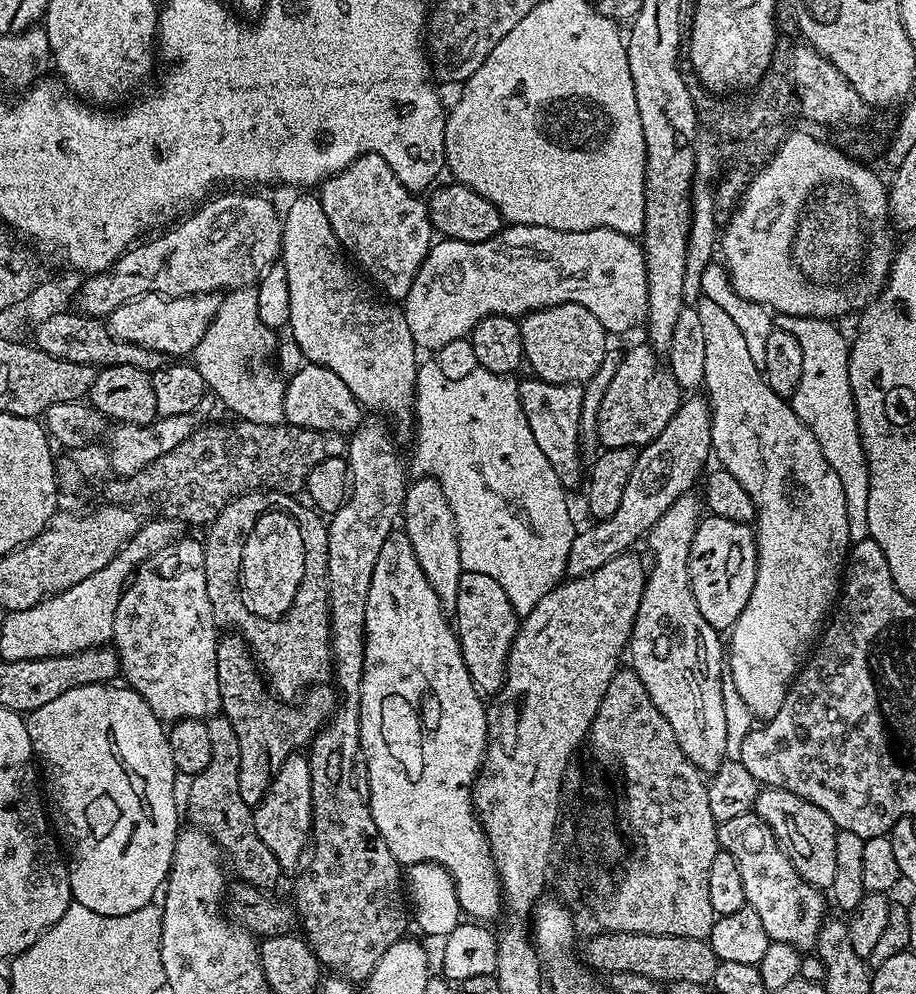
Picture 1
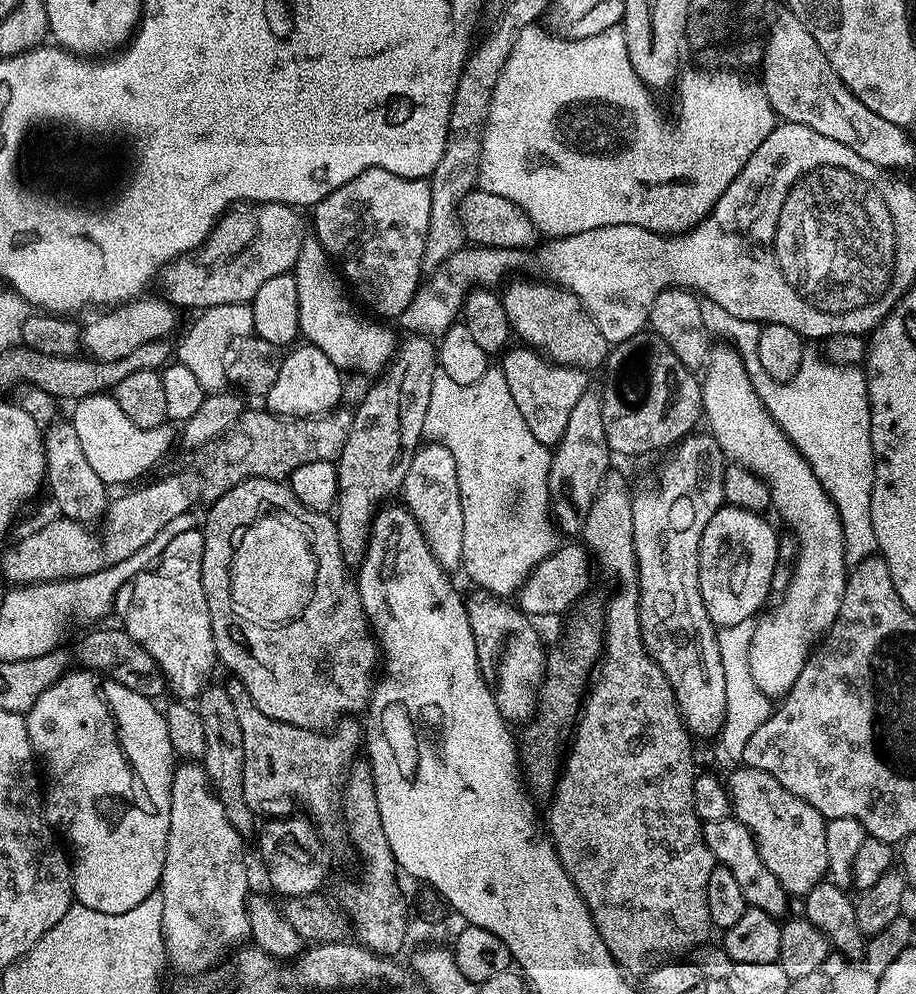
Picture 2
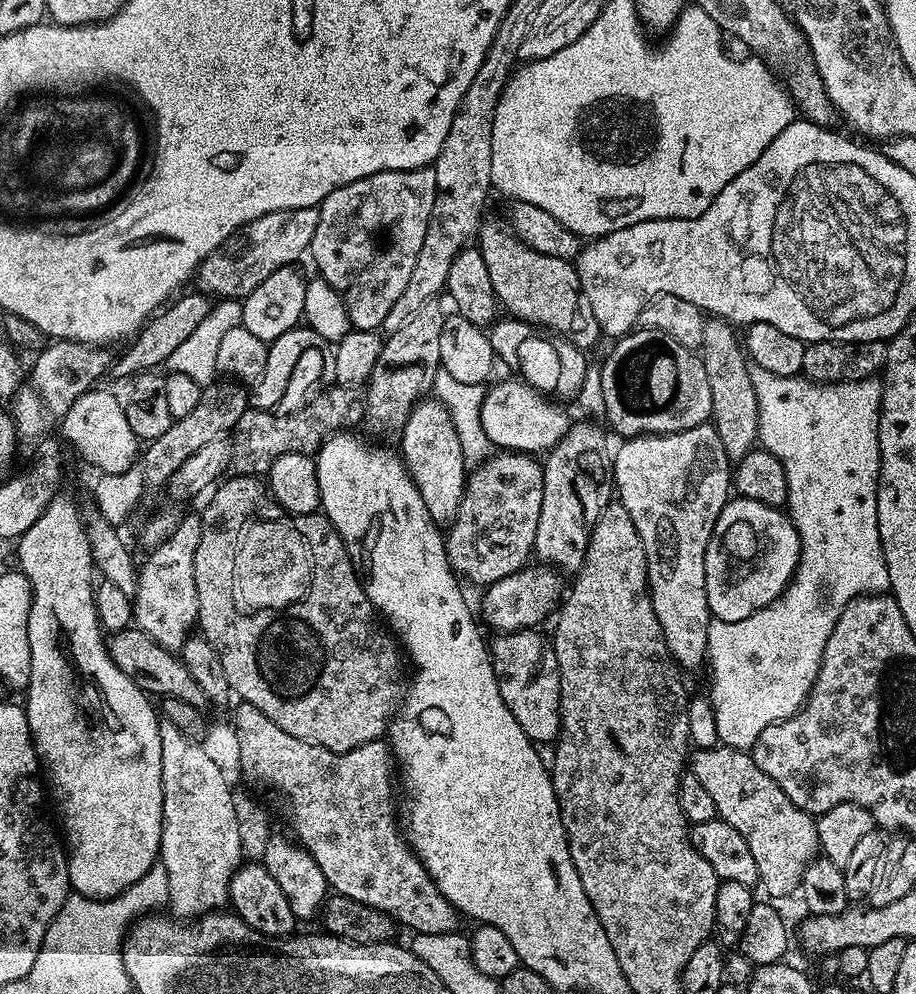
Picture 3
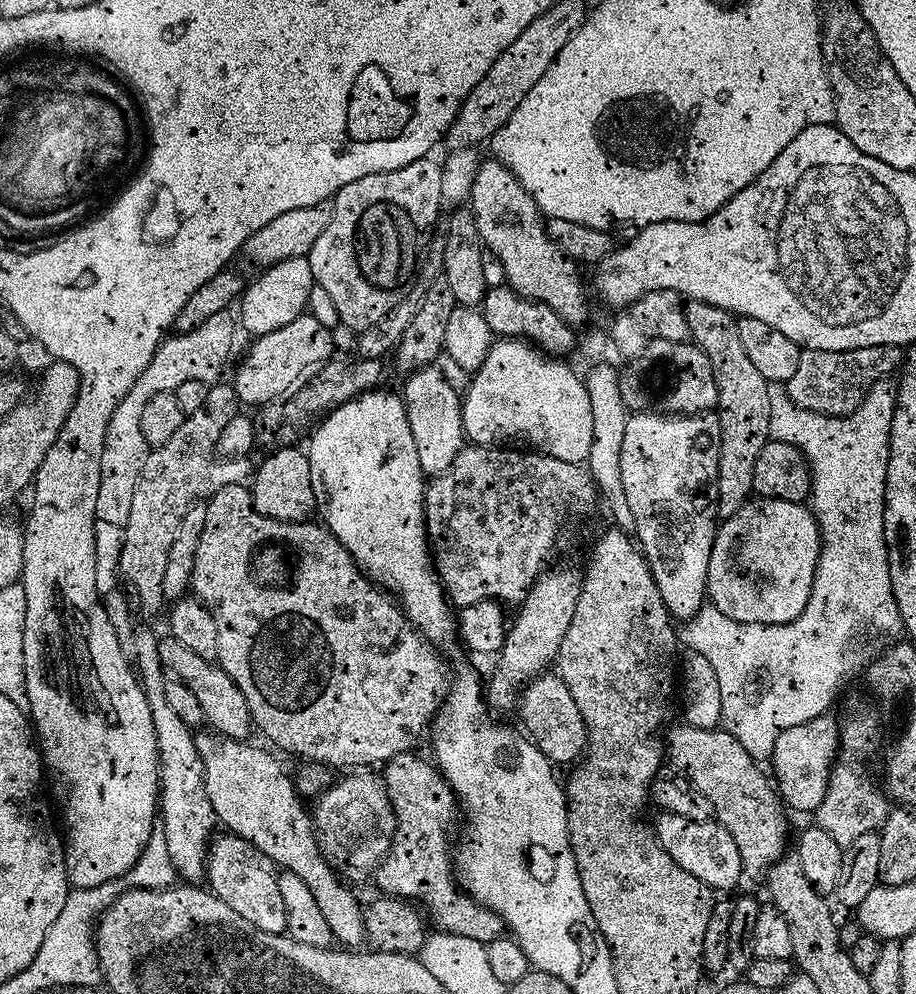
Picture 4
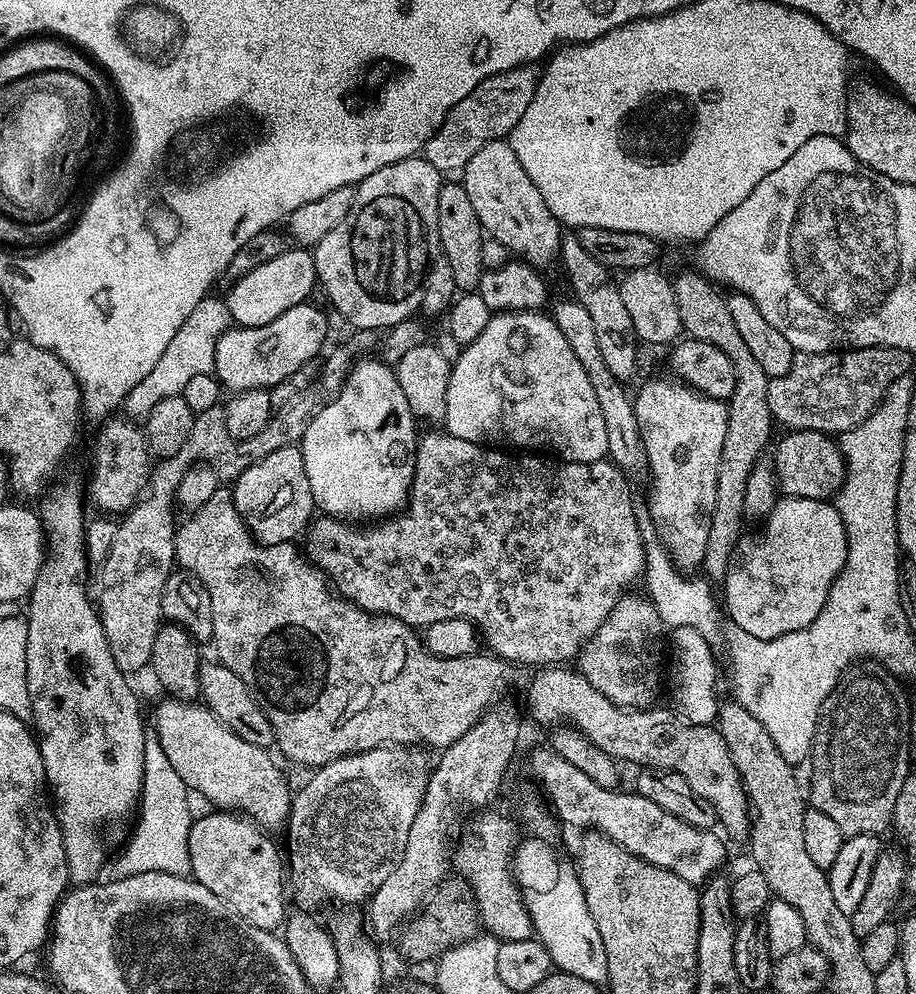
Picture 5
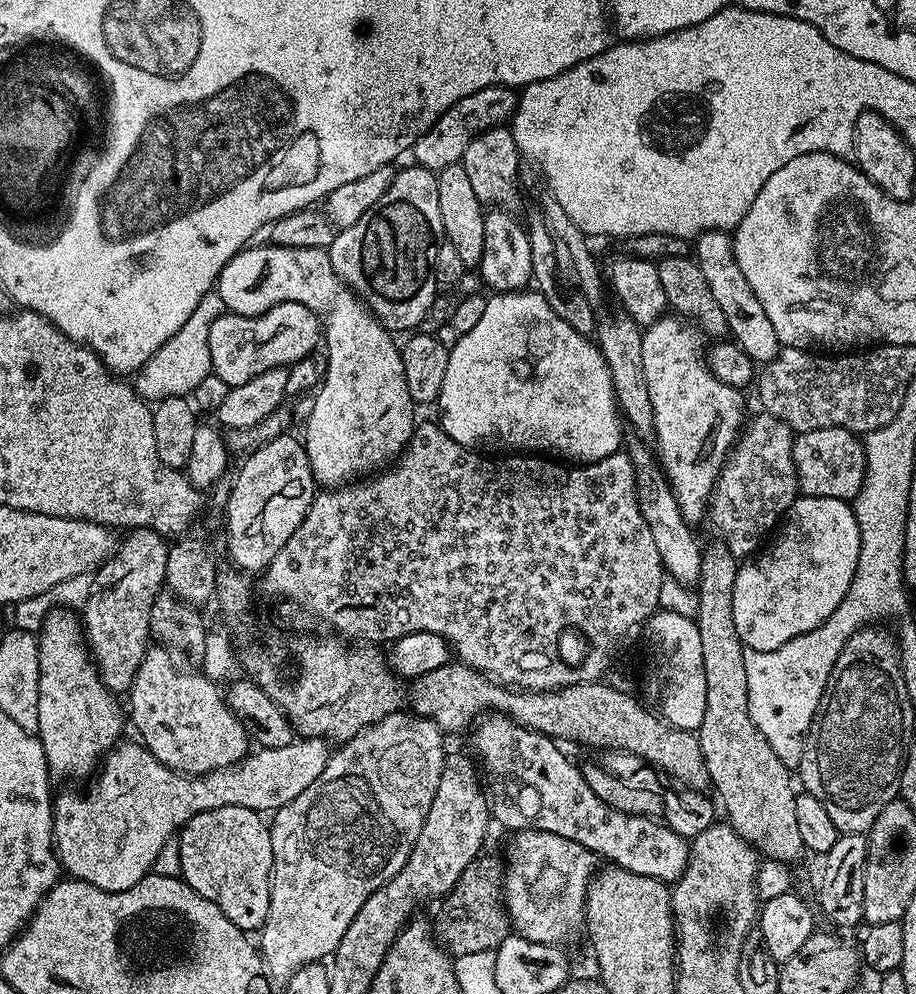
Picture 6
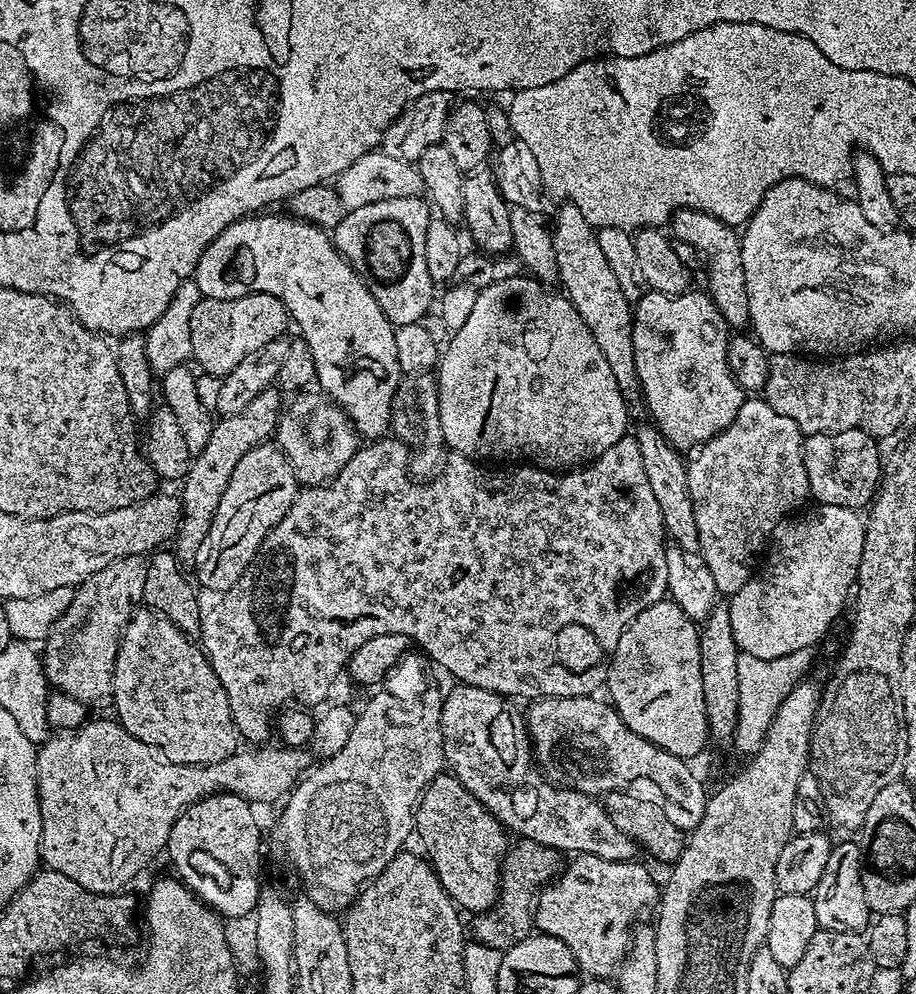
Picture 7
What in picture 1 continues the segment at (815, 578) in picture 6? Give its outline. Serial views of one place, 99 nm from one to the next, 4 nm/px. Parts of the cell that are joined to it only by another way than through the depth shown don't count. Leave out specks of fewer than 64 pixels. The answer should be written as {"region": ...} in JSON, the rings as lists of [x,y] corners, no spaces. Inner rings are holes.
{"region":[[[705,515],[694,534],[694,542],[690,542],[690,578],[694,590],[694,602],[698,602],[698,610],[706,622],[715,624],[717,629],[730,630],[738,622],[742,610],[746,610],[746,602],[750,602],[750,590],[754,590],[756,577],[756,533],[752,524],[730,522],[730,518],[718,518]]]}

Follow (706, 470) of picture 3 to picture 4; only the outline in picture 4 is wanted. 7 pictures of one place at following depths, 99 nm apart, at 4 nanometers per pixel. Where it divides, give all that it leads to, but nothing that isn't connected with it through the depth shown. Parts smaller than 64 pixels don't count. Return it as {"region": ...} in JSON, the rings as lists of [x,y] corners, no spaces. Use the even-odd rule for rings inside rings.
{"region":[[[632,412],[622,441],[622,487],[634,514],[638,547],[648,559],[669,617],[687,622],[706,603],[710,550],[718,527],[716,479],[720,417]]]}

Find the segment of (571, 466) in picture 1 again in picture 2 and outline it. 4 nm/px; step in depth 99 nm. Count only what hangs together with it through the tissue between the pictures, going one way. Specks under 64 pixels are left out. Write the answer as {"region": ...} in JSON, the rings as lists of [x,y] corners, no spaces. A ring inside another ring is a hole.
{"region":[[[509,347],[502,356],[506,386],[510,386],[510,398],[514,398],[519,419],[528,427],[530,434],[534,434],[538,442],[554,446],[566,430],[570,410],[574,410],[578,398],[582,398],[590,386],[589,373],[582,368],[573,368],[570,364],[557,364],[535,348],[519,347]]]}

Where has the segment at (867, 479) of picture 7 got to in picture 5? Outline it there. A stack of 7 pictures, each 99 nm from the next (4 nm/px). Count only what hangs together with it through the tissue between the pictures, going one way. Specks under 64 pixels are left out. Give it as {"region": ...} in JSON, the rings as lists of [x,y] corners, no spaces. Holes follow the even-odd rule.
{"region":[[[797,428],[785,431],[785,433],[780,441],[778,441],[779,439],[775,441],[776,449],[773,450],[772,457],[770,457],[772,471],[776,473],[777,489],[784,496],[797,496],[811,500],[828,500],[835,497],[844,481],[844,455],[840,452],[839,443],[826,432]]]}

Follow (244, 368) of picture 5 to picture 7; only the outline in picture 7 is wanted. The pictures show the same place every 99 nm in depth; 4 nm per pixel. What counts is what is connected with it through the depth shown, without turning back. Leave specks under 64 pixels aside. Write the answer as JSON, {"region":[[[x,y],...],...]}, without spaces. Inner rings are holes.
{"region":[[[252,291],[238,300],[201,299],[193,309],[192,360],[200,363],[201,373],[225,378],[241,363],[255,357],[259,348],[278,339],[288,324],[290,328],[288,307],[270,294]]]}

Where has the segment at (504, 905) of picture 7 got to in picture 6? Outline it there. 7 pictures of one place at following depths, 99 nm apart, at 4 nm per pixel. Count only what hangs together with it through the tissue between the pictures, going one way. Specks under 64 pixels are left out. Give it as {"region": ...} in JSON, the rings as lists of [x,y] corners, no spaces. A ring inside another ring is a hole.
{"region":[[[481,854],[466,866],[456,885],[439,901],[434,935],[439,945],[453,957],[491,952],[510,934],[508,909],[504,906],[506,864],[496,856]]]}

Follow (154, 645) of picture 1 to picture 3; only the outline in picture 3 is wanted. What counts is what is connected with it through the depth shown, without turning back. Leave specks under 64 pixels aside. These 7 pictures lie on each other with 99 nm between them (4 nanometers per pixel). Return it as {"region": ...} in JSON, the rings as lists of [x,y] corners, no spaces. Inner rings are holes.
{"region":[[[188,516],[185,520],[183,517],[177,523],[174,534],[170,534],[170,538],[166,538],[166,542],[151,549],[147,553],[148,561],[144,565],[141,563],[138,568],[137,592],[134,597],[135,627],[142,629],[147,636],[154,638],[154,642],[158,642],[162,647],[173,650],[183,649],[184,643],[188,641],[189,636],[193,635],[200,618],[198,586],[194,578],[194,570],[196,569],[196,551],[198,542],[204,533],[204,525],[201,517],[196,516]]]}

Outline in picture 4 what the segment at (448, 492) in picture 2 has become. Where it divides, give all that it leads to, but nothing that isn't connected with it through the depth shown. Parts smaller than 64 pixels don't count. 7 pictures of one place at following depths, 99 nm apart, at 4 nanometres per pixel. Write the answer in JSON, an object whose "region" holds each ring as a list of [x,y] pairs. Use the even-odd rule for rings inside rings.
{"region":[[[440,366],[419,368],[405,380],[408,381],[404,384],[402,399],[410,422],[410,434],[414,434],[414,446],[418,446],[418,462],[425,477],[440,476],[466,446],[461,393],[457,385],[444,377],[443,367]]]}

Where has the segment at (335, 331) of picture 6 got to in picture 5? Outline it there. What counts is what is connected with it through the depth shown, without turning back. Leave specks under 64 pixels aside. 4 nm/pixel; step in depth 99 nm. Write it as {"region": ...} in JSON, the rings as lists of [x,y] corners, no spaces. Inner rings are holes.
{"region":[[[292,246],[288,251],[278,254],[270,262],[262,262],[262,266],[254,266],[250,274],[243,276],[239,282],[227,290],[226,299],[233,321],[239,327],[253,328],[262,326],[265,319],[273,315],[274,310],[283,310],[290,306],[298,306],[307,301],[312,287],[317,287],[316,258],[307,247]],[[361,358],[353,363],[339,394],[306,426],[306,434],[298,447],[310,478],[312,503],[325,516],[343,518],[349,522],[368,522],[373,518],[387,518],[408,503],[416,465],[418,421],[412,415],[410,402],[398,386],[393,365],[379,358]]]}

